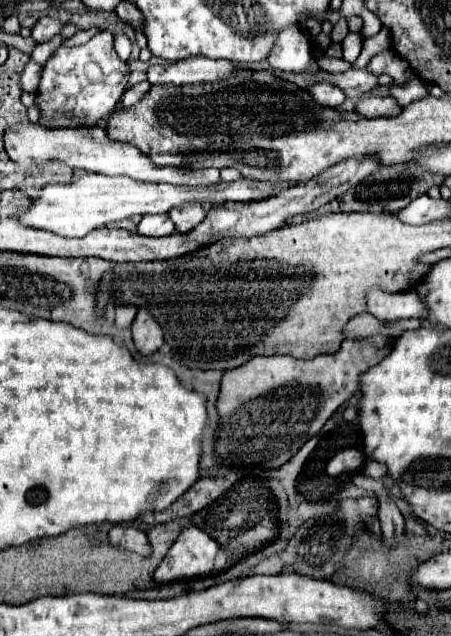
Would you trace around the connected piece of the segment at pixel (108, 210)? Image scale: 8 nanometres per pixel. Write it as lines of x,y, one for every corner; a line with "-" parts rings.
86,174
72,184
48,184
40,190
40,198
32,202
28,210
24,210
18,220
24,226
48,230
68,238
82,238
94,228
102,228
110,222
144,216
144,214
166,214
170,208
178,208
184,204
202,204
202,200
220,202
258,202
262,194
252,188
254,182
240,178
234,182
218,182
210,186
174,186
166,182
140,182
124,176
102,176
102,174

